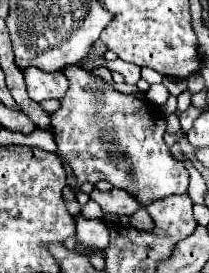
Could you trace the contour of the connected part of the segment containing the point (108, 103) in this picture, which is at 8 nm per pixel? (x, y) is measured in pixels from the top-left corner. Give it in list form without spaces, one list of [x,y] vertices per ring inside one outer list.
[[[84,61],[64,67],[64,75],[70,81],[70,89],[62,99],[62,107],[52,115],[52,125],[54,125],[58,155],[70,163],[70,168],[76,177],[75,186],[71,187],[74,193],[80,190],[83,183],[94,185],[102,179],[112,183],[112,187],[134,195],[142,207],[170,195],[186,193],[188,171],[180,161],[176,161],[166,145],[163,138],[166,132],[166,121],[164,117],[157,115],[157,107],[154,103],[118,93],[112,83],[104,81],[100,75],[94,75],[90,69],[86,69]]]

